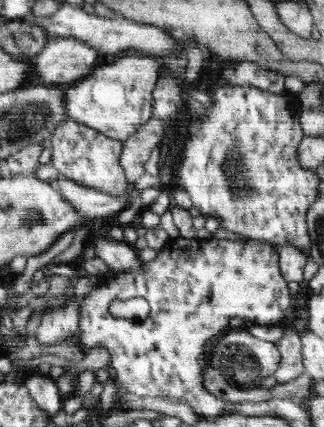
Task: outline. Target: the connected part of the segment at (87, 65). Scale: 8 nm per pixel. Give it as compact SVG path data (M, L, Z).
M73 37L50 38L43 50L31 59L31 63L35 67L33 71L37 73L38 84L69 85L90 75L99 55L95 47L91 47L79 39Z

